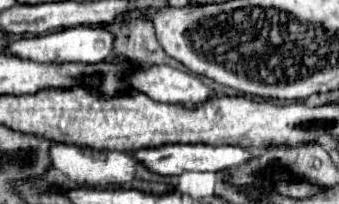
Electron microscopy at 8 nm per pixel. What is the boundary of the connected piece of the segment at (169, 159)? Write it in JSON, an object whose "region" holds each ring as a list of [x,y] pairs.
{"region":[[[175,143],[175,145],[161,145],[161,147],[143,147],[137,149],[133,153],[133,157],[145,165],[151,173],[157,175],[181,175],[185,171],[223,171],[229,169],[233,165],[241,165],[245,161],[251,159],[251,153],[243,147],[235,147],[235,145],[183,145],[183,143]]]}

